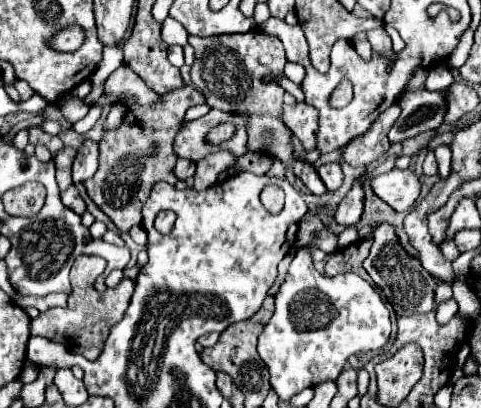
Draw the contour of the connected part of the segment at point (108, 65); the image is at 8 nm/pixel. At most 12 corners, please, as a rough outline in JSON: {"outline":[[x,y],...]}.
{"outline":[[106,46],[104,58],[90,76],[92,90],[84,104],[102,96],[102,82],[122,64],[122,48]]}

